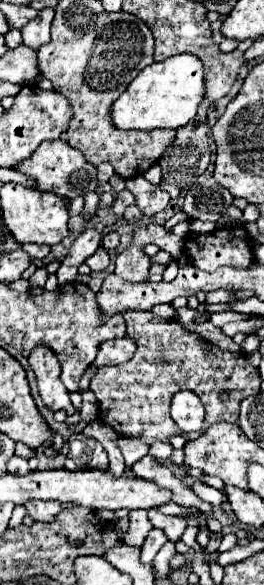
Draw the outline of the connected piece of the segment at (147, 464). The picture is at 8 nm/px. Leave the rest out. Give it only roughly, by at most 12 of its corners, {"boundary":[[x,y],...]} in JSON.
{"boundary":[[153,456],[133,464],[139,478],[151,480],[173,494],[173,502],[209,514],[201,502],[165,464]]}

